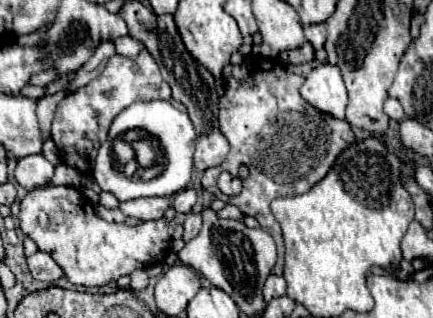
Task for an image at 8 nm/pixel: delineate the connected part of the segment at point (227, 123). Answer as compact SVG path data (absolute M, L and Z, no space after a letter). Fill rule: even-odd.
M244 58L242 64L228 62L222 70L222 78L224 94L218 102L218 122L220 132L230 144L230 154L220 166L208 168L204 172L202 186L222 202L238 206L246 216L252 216L260 222L260 228L274 238L278 248L278 260L272 268L272 274L282 276L282 230L270 212L270 202L278 196L296 196L308 192L316 182L326 176L336 156L354 142L354 134L346 120L336 120L330 114L312 108L298 92L304 78L296 72L290 72L280 62L272 62L266 58ZM240 166L246 166L250 170L248 178L242 180L242 192L238 196L224 196L216 186L220 172L230 172L232 176L238 176Z

